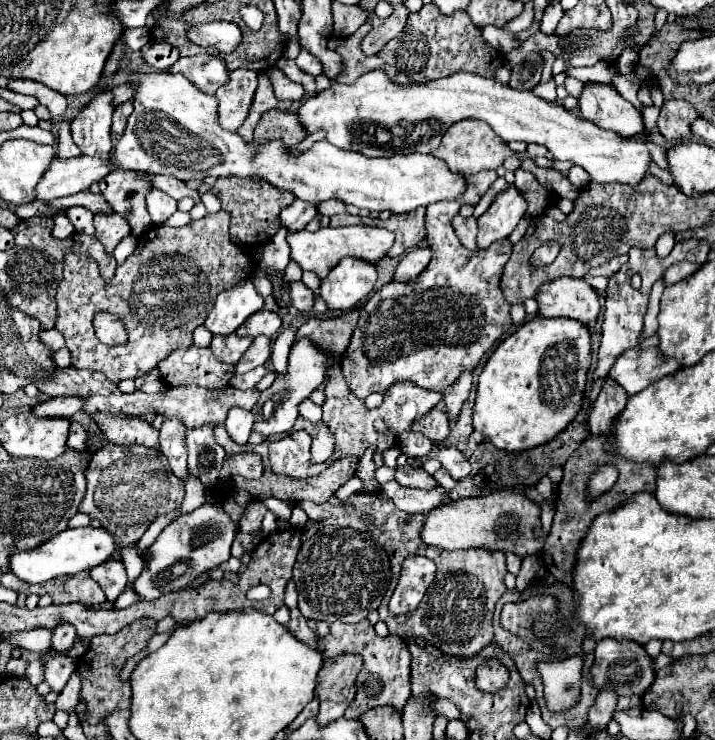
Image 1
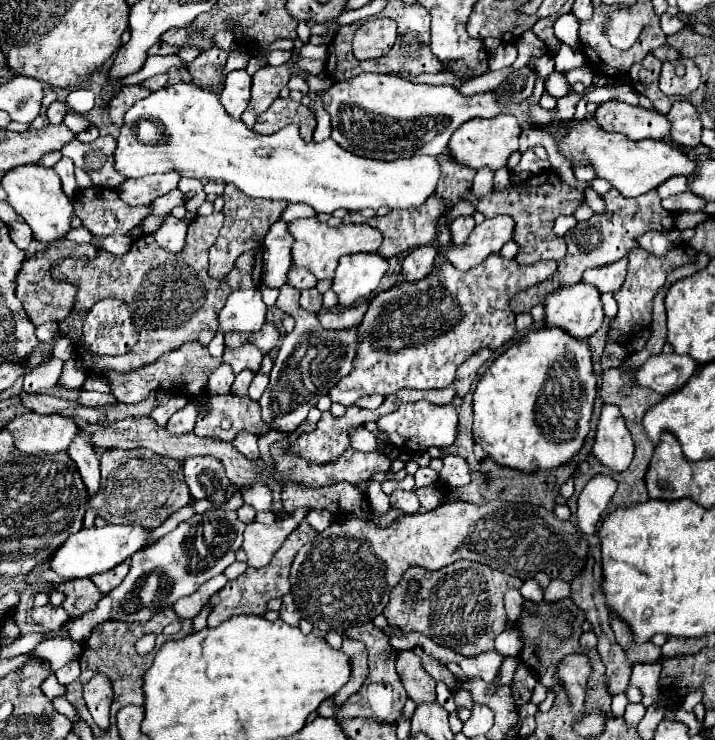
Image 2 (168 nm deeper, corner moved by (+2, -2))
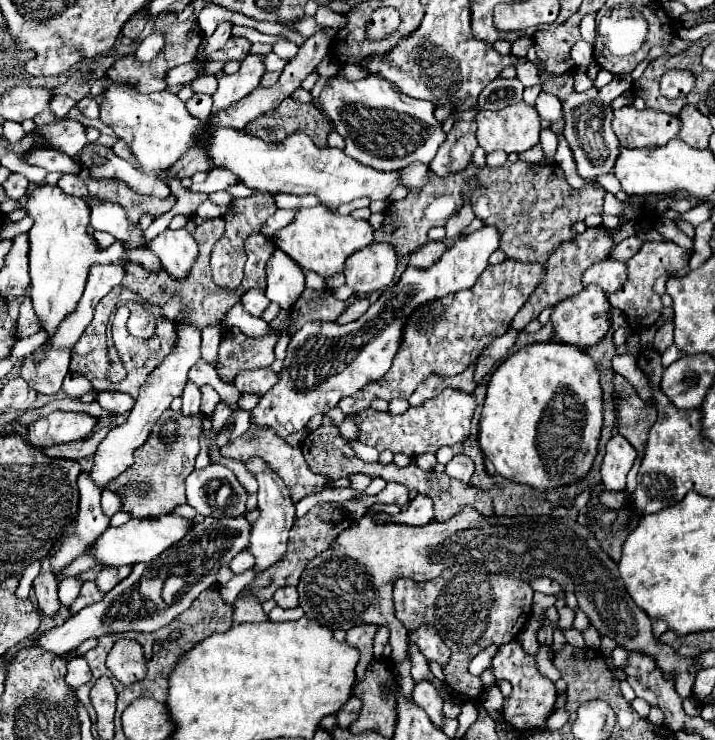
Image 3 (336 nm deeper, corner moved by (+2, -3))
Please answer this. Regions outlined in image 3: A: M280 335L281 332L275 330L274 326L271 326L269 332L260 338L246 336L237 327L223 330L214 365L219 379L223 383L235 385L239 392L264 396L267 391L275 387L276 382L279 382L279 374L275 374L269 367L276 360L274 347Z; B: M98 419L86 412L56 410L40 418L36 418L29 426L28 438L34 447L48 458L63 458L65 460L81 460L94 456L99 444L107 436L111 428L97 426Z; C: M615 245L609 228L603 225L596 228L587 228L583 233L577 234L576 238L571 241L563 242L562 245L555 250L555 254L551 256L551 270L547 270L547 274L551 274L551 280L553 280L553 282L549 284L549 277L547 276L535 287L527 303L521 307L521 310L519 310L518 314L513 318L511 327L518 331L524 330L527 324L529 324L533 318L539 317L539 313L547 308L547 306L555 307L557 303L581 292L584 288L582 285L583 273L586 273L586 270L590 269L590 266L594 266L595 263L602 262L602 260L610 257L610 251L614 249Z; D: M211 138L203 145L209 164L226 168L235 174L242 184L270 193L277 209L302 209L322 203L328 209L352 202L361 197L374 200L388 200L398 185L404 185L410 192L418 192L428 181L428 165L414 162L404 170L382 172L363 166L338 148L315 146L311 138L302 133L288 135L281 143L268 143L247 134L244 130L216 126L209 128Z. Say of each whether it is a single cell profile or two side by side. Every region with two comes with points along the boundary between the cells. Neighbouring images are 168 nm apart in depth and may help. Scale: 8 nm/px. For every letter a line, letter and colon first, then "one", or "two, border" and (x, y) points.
A: two, border (268, 368), (244, 369), (234, 379), (234, 384)
B: two, border (94, 428), (83, 439), (39, 446), (37, 448)
C: one
D: two, border (273, 195), (278, 192), (293, 193), (297, 196), (311, 194), (320, 202)

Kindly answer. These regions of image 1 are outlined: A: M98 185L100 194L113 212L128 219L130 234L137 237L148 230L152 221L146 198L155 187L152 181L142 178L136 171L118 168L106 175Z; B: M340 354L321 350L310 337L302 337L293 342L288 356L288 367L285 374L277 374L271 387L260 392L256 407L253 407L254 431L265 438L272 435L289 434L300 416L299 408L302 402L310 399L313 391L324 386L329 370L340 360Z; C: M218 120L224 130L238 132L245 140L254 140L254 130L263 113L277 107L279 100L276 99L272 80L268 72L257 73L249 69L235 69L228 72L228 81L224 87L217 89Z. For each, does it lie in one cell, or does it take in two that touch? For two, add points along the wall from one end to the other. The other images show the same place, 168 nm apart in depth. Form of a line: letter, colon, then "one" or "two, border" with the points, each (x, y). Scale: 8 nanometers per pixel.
A: one
B: one
C: two, border (258, 73), (256, 75), (256, 88), (253, 92), (248, 112), (237, 131)

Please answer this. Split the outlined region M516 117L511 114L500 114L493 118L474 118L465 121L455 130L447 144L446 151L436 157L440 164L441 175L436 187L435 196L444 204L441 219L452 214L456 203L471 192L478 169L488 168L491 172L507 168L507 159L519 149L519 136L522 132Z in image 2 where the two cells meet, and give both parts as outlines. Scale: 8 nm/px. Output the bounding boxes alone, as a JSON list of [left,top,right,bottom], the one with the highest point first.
[[446,114,522,172],[435,150,476,219]]

